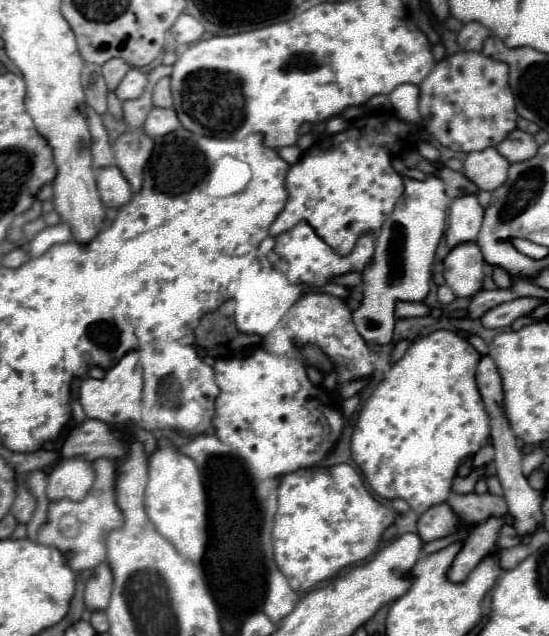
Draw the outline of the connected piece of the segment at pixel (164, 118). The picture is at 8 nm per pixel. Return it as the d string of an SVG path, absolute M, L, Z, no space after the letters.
M154 107L150 111L150 115L146 117L142 131L146 131L146 135L150 135L150 137L162 137L162 135L168 135L170 131L174 131L178 127L180 127L180 123L178 123L174 109Z

